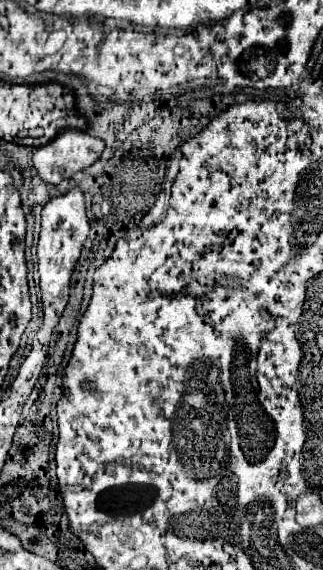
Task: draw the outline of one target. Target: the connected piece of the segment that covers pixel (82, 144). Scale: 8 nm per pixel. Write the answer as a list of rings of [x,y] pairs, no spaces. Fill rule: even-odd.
[[[70,129],[62,131],[48,145],[34,149],[34,167],[46,183],[58,185],[62,179],[68,179],[96,163],[102,151],[102,139],[92,137],[86,131]]]

